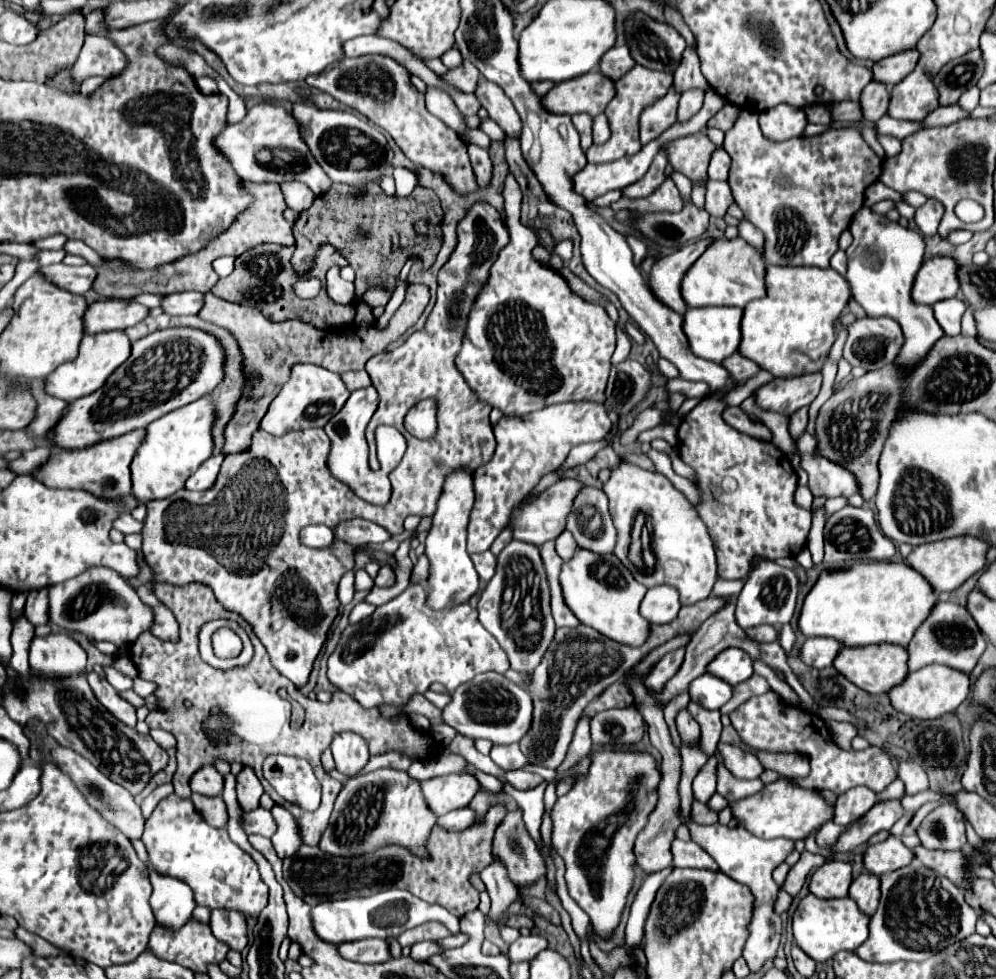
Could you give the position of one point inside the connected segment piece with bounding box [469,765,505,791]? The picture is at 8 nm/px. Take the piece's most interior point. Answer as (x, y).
(489, 781)

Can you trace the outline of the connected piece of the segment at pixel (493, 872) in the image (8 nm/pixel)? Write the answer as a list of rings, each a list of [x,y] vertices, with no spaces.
[[[493,855],[491,865],[481,873],[481,879],[487,885],[487,891],[491,895],[491,917],[503,915],[511,901],[517,897],[519,889],[507,881],[507,869],[503,869],[503,863]]]

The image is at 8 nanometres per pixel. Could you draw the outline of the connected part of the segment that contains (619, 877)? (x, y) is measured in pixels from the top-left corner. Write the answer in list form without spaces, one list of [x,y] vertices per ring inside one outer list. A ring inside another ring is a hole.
[[[595,751],[589,775],[579,777],[571,791],[557,799],[551,811],[551,841],[565,861],[569,895],[591,917],[591,925],[601,937],[609,937],[619,925],[633,883],[633,841],[657,803],[659,781],[657,761],[649,753]]]

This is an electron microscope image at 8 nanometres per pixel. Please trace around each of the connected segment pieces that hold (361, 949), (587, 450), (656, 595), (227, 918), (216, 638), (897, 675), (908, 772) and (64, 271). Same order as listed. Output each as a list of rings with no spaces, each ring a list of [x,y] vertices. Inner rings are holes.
[[[385,939],[351,941],[351,943],[337,945],[337,949],[343,957],[347,957],[349,961],[357,961],[357,963],[383,963],[391,957]]]
[[[599,441],[599,443],[587,443],[587,445],[577,445],[571,453],[569,453],[569,457],[567,457],[567,461],[563,463],[563,469],[565,467],[575,467],[575,465],[581,465],[581,463],[587,463],[599,449],[603,449],[607,443],[605,441]]]
[[[657,585],[647,589],[645,599],[641,601],[641,615],[649,623],[657,623],[657,625],[673,621],[679,609],[681,609],[679,591],[671,589],[671,585]]]
[[[215,909],[211,913],[211,931],[213,935],[223,941],[229,949],[243,951],[249,943],[247,935],[247,925],[245,925],[245,915],[237,911],[223,911]]]
[[[223,627],[213,635],[213,651],[217,657],[237,657],[241,653],[241,639]]]
[[[879,643],[879,645],[867,645],[867,647],[843,647],[835,661],[833,667],[843,673],[853,685],[859,685],[859,689],[877,695],[877,693],[887,693],[891,687],[903,681],[907,675],[907,649],[899,645],[889,645],[889,643]]]
[[[903,761],[899,765],[899,779],[905,783],[905,795],[917,795],[929,787],[925,771],[909,761]]]
[[[57,263],[49,267],[39,267],[37,273],[43,273],[43,277],[47,277],[47,281],[51,281],[53,285],[59,285],[59,289],[67,289],[69,293],[77,293],[77,295],[83,295],[85,291],[89,291],[95,279],[95,269],[91,265],[69,267],[69,265]]]

